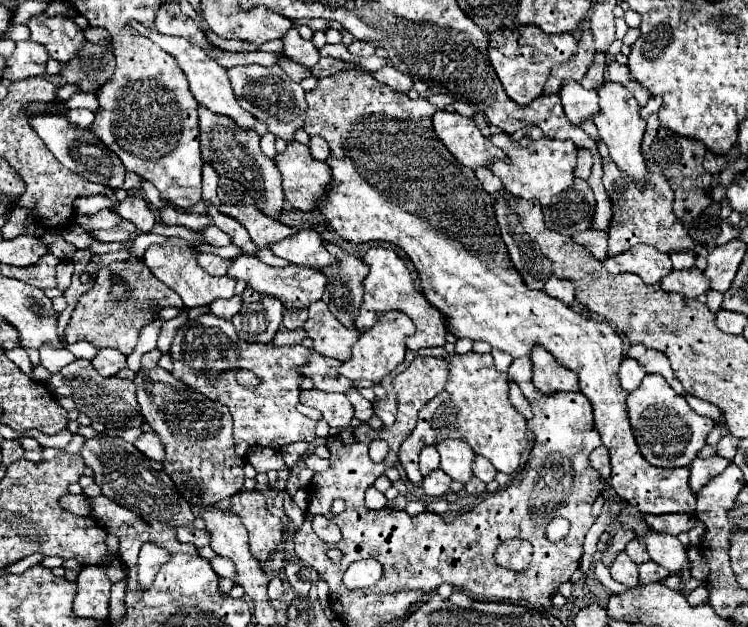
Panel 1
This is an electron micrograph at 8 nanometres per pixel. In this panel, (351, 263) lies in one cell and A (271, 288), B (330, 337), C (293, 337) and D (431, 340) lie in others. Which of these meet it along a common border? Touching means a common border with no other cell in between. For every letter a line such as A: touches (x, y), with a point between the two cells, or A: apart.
A: touches (327, 283)
B: touches (336, 317)
C: apart
D: touches (363, 292)

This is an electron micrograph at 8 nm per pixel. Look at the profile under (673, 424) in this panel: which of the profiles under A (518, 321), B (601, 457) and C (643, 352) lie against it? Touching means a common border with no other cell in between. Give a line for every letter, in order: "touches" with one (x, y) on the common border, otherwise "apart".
A: touches (638, 445)
B: apart
C: touches (666, 382)

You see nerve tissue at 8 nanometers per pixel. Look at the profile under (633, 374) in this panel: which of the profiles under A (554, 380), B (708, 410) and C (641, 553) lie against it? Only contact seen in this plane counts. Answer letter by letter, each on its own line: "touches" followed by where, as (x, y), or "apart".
A: apart
B: apart
C: apart

